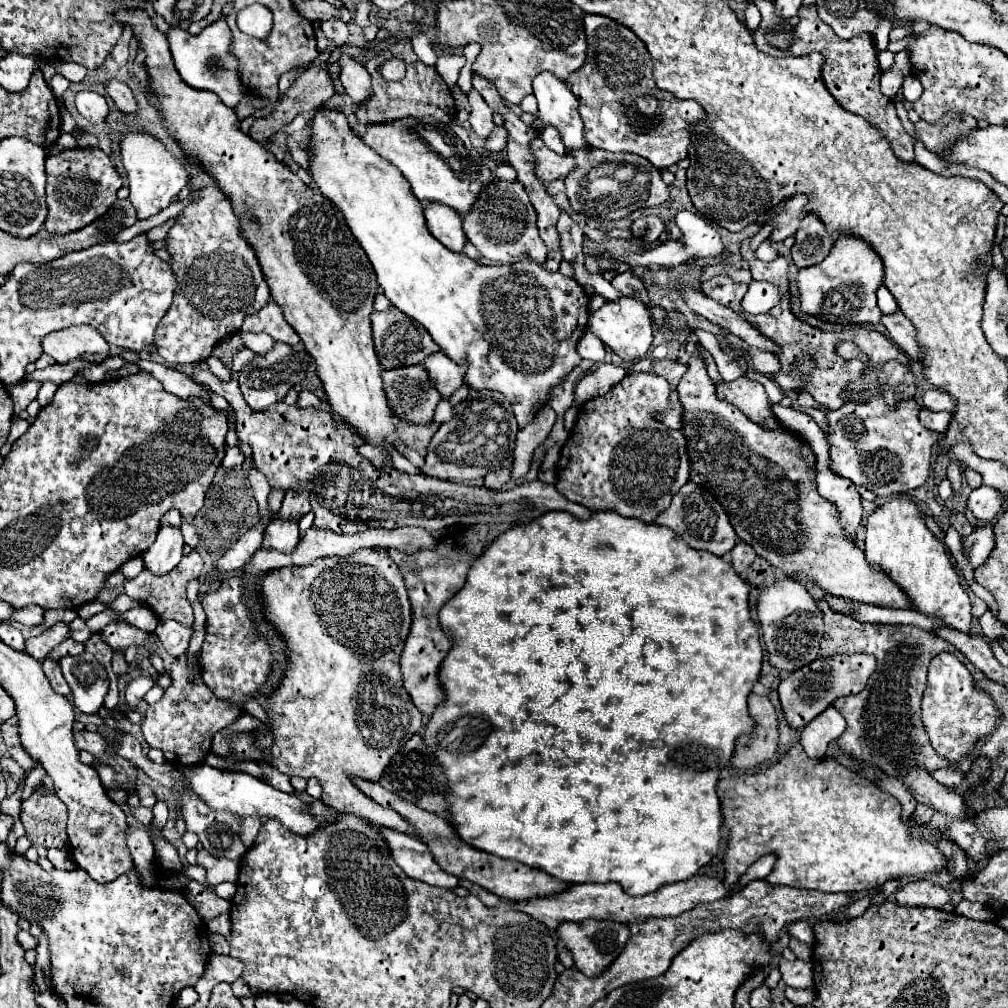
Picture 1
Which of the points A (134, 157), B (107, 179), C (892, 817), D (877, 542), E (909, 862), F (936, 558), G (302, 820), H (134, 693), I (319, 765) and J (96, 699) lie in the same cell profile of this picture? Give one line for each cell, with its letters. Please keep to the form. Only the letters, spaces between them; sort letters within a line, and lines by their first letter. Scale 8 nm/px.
A
B
C E
D F
G
H
I
J

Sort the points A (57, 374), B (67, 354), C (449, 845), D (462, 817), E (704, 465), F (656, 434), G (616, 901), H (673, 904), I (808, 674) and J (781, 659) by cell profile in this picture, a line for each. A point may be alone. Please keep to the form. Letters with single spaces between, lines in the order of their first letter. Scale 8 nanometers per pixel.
A
B
C
D
E
F
G H
I
J

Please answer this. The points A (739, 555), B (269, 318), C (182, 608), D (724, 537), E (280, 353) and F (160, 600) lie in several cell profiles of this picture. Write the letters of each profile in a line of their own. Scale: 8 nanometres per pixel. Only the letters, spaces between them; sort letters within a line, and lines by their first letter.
A
B
C F
D
E

